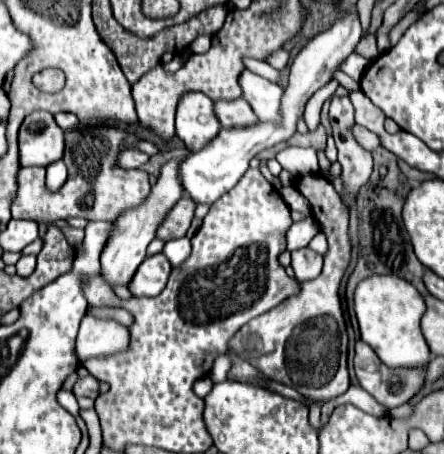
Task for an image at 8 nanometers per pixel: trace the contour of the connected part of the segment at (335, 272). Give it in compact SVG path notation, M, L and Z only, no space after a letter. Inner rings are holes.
M321 175L299 177L295 181L295 187L311 203L313 217L317 219L321 231L329 241L323 271L317 279L301 283L299 295L289 297L273 311L255 317L247 325L243 325L229 341L229 351L257 367L267 379L289 385L301 395L325 403L343 395L349 389L347 329L337 293L351 257L351 245L347 235L349 213L335 193L331 181Z

